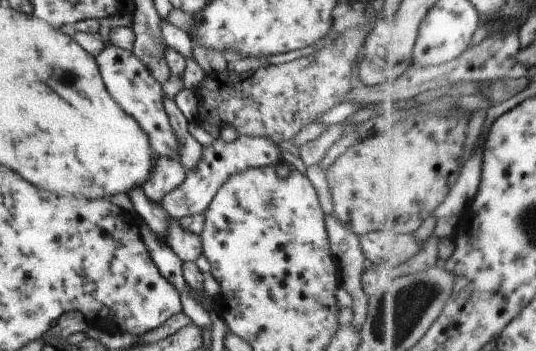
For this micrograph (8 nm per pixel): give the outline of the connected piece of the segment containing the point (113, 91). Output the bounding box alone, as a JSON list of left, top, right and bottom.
[95,44,180,162]

